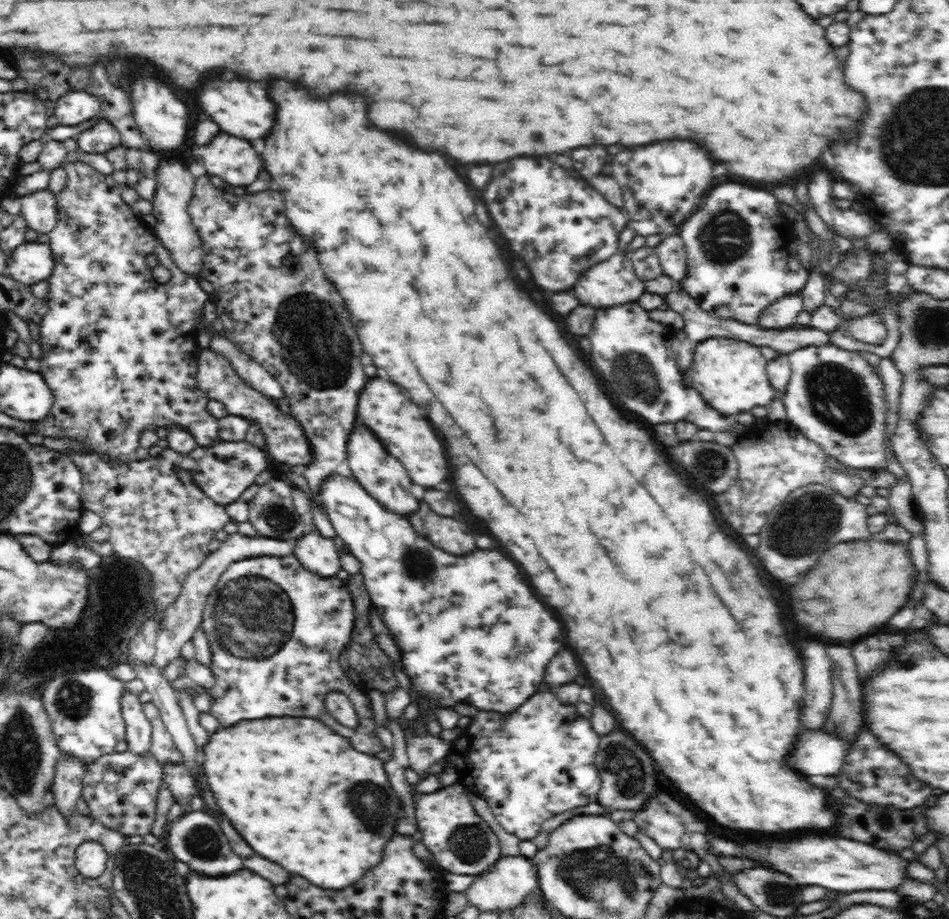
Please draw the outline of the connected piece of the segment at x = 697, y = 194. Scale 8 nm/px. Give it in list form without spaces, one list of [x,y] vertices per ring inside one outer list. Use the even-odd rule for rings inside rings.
[[[692,140],[686,142],[660,142],[660,144],[652,144],[652,146],[640,146],[636,150],[624,150],[618,152],[616,156],[612,156],[612,174],[618,181],[622,194],[624,194],[624,202],[626,214],[630,219],[629,226],[635,230],[635,234],[642,236],[650,236],[650,234],[659,234],[668,230],[670,226],[680,226],[684,223],[690,214],[694,214],[698,208],[698,202],[702,202],[702,194],[706,194],[706,190],[710,190],[714,176],[714,162],[712,158],[706,158],[706,150],[702,150],[702,146],[698,146]]]

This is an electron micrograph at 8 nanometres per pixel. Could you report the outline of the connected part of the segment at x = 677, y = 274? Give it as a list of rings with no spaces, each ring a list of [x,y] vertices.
[[[678,234],[662,236],[662,242],[655,248],[662,273],[680,283],[686,277],[686,249],[682,237]]]

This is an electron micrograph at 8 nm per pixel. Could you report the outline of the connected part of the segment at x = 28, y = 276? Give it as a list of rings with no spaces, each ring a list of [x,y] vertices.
[[[26,242],[7,256],[6,273],[18,283],[34,285],[46,281],[54,270],[54,255],[49,244]]]

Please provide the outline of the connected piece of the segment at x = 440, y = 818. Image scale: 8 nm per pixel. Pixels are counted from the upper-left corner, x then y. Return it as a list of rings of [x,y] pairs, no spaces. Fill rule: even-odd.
[[[460,782],[453,786],[436,790],[436,792],[420,794],[416,797],[417,828],[422,833],[421,842],[433,854],[435,862],[442,870],[452,874],[471,874],[479,876],[487,871],[503,854],[505,848],[500,844],[496,833],[484,819],[478,817],[467,797],[468,789]]]

